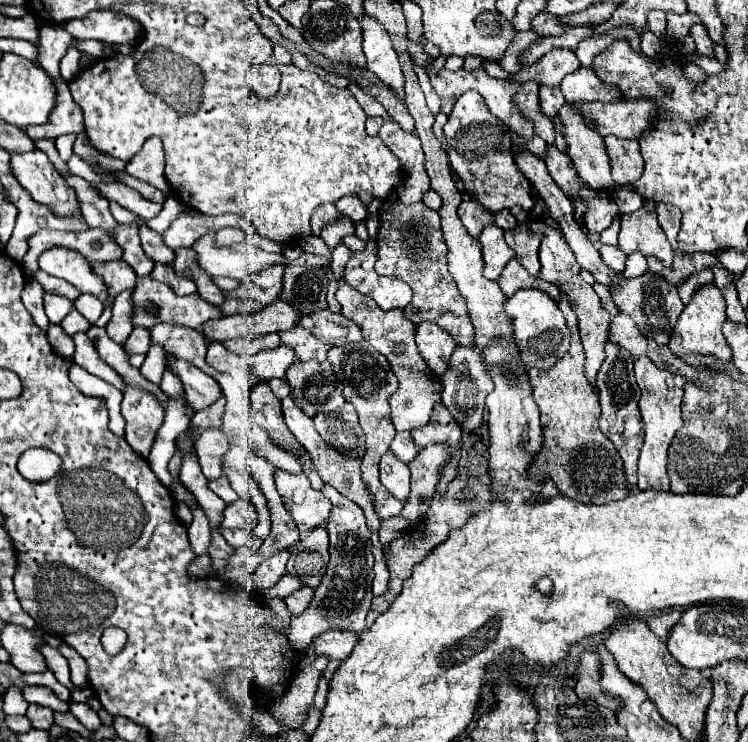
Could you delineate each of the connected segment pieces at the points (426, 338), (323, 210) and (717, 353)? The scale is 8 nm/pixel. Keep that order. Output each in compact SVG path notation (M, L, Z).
M421 323L417 327L417 347L419 347L427 367L435 375L441 377L447 371L451 353L455 351L457 345L455 345L453 337L449 337L449 333L445 333L437 325Z
M321 205L319 209L315 209L313 217L311 217L311 231L313 235L319 235L321 227L335 221L339 217L339 211L335 205Z
M705 285L701 287L691 303L681 311L679 321L673 329L673 337L669 341L669 349L675 357L683 357L683 355L713 355L721 361L731 359L729 353L729 345L725 345L725 337L721 333L721 325L725 321L725 299L721 297L721 293L717 293L715 285Z

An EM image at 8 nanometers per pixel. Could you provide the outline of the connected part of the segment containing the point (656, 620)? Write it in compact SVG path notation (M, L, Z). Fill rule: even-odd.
M671 609L671 611L667 611L667 613L663 613L663 615L659 615L659 617L653 617L653 619L649 619L649 629L661 639L661 641L667 641L667 635L669 635L669 631L673 629L673 625L677 623L681 619L681 611L677 611L677 609Z

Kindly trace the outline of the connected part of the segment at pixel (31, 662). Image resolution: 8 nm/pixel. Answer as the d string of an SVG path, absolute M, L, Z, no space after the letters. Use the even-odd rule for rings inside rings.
M5 623L1 631L1 643L11 653L11 663L23 673L47 671L45 657L37 651L45 643L45 633L37 629L25 629L21 625Z

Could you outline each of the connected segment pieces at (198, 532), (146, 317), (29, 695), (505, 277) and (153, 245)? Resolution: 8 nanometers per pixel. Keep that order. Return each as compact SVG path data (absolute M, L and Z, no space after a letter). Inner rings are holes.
M195 507L195 509L191 509L191 511L193 511L193 523L191 523L189 529L187 529L189 545L191 545L191 551L193 551L193 553L205 555L205 553L207 553L207 547L209 547L209 539L211 539L209 519L205 517L205 513L203 513L201 507Z
M139 277L137 285L135 285L135 293L133 293L133 303L135 303L135 315L133 315L133 323L137 325L145 325L145 327L153 327L157 323L179 323L185 327L193 327L193 329L201 329L201 325L209 319L219 319L223 317L221 309L203 301L201 295L193 293L187 297L179 297L175 295L169 285L163 285L151 277Z
M25 687L25 689L21 689L21 693L23 693L23 699L27 703L51 707L53 711L69 711L69 703L65 703L57 695L53 695L51 689L45 689L45 687Z
M511 259L507 263L507 267L503 269L503 275L501 275L501 289L507 297L511 297L515 291L519 289L525 289L525 287L533 287L533 289L539 289L539 291L545 291L549 293L555 301L559 301L559 289L549 283L549 281L541 281L539 277L529 277L527 269L521 269L521 265L517 265L515 259Z
M139 225L139 239L149 259L153 259L155 263L173 263L175 253L163 243L163 237L157 231L149 229L147 225Z

